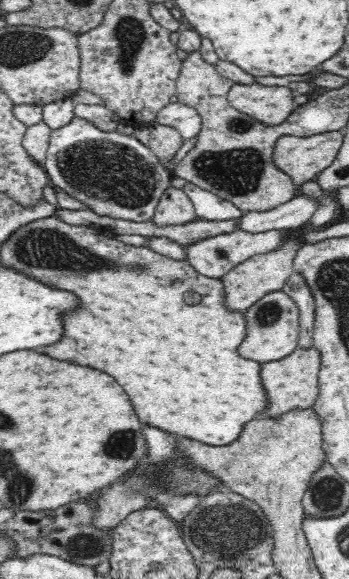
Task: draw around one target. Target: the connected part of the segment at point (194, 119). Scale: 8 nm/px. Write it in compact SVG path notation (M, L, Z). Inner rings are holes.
M179 101L170 102L162 108L157 114L156 122L175 127L184 139L197 136L202 128L199 111Z

